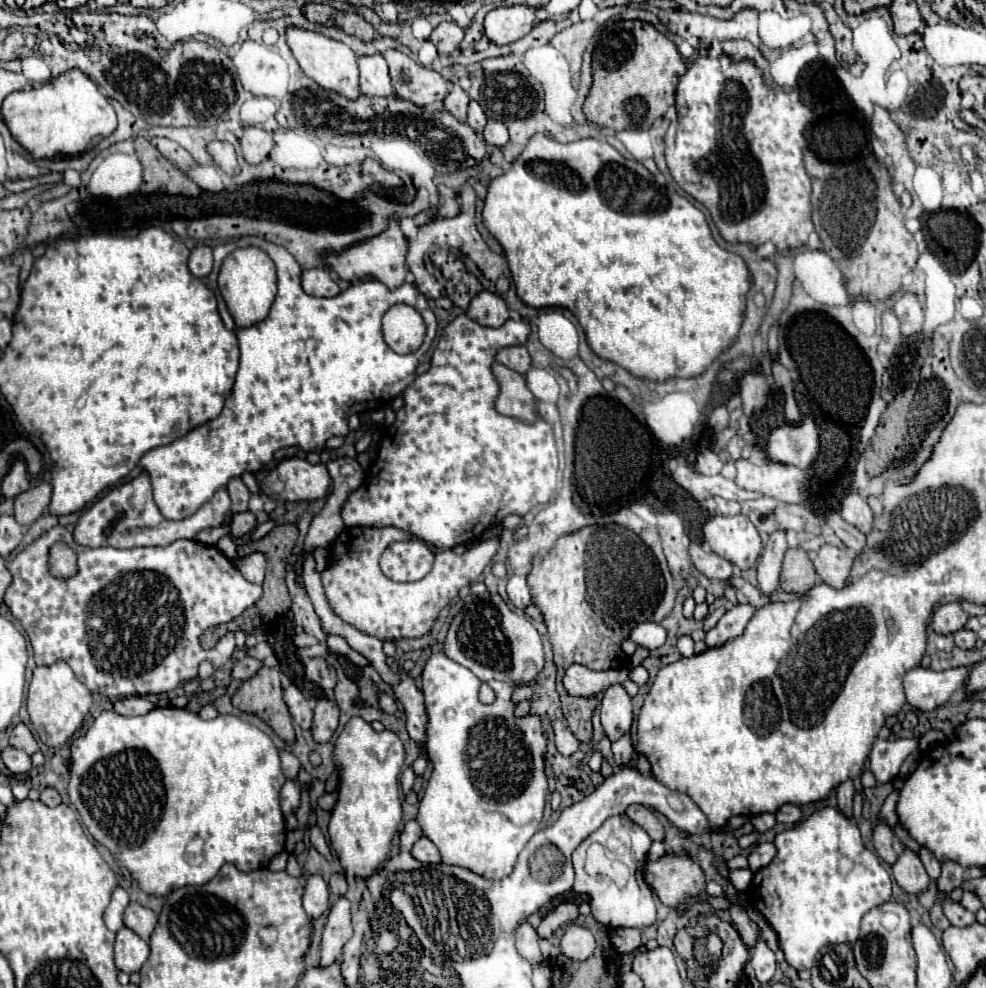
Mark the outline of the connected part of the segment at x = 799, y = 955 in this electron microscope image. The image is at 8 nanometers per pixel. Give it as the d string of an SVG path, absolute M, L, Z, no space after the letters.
M822 808L794 828L778 832L774 846L776 856L772 862L754 872L752 884L748 888L748 900L750 906L758 910L762 918L776 930L786 962L800 972L812 966L814 956L822 946L856 942L862 916L890 900L892 882L876 854L862 844L858 826L842 816L836 808Z

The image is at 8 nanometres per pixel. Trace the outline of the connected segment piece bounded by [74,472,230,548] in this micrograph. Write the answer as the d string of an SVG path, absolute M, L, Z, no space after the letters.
M142 472L138 478L122 484L120 488L110 490L104 498L100 498L94 506L90 506L78 520L74 528L74 538L78 544L88 548L112 546L112 548L136 548L136 546L168 546L180 538L192 540L200 530L220 526L230 512L230 496L228 490L218 490L212 500L208 500L196 514L184 520L168 520L160 514L154 498L150 476Z

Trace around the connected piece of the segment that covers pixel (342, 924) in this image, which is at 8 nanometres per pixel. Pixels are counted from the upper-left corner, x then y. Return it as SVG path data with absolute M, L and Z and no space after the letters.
M340 898L328 914L328 924L322 934L322 954L320 966L330 966L340 958L342 946L352 938L352 922L350 922L350 902Z

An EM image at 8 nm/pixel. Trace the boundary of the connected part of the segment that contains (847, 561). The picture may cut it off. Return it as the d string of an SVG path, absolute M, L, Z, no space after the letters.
M822 546L814 558L814 568L824 584L840 590L850 576L852 558L836 546Z

